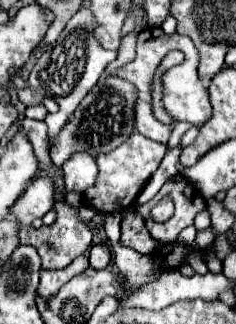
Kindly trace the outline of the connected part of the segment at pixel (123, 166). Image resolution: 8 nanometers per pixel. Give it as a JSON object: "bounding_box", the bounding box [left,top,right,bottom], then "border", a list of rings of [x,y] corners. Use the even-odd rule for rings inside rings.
{"bounding_box":[84,131,164,215],"border":[[[134,131],[120,147],[116,147],[114,151],[110,151],[106,155],[96,157],[98,177],[96,177],[94,187],[88,187],[84,191],[86,205],[92,207],[98,213],[104,213],[104,215],[126,211],[136,201],[136,197],[140,195],[144,183],[147,183],[151,178],[163,157],[164,144],[148,139]]]}

